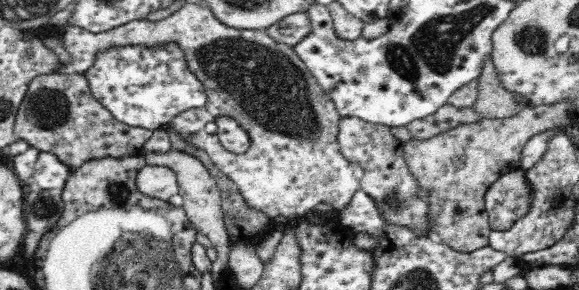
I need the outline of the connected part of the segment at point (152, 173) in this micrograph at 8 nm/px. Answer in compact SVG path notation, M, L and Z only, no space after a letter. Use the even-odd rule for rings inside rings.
M150 162L138 171L136 189L154 200L170 204L173 196L179 192L176 173L171 168L156 166Z

